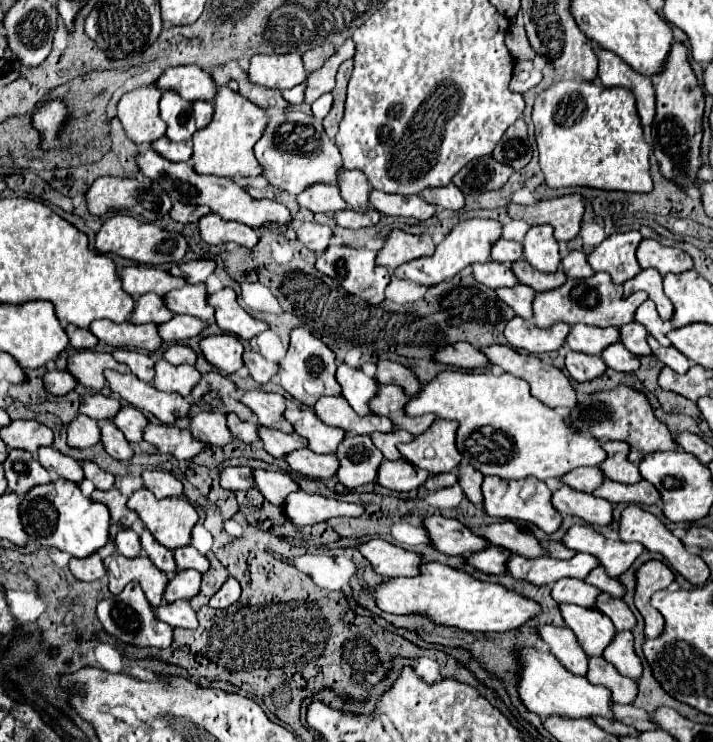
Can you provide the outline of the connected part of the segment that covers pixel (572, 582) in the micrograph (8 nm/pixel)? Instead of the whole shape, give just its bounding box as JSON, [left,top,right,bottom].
[551,579,601,609]

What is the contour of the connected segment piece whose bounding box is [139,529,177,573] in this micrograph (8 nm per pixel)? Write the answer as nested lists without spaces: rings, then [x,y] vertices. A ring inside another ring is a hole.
[[[143,529],[139,533],[139,541],[141,541],[141,551],[153,561],[153,565],[165,573],[173,573],[177,571],[175,567],[175,559],[171,555],[171,549],[167,547],[161,547],[155,537],[149,533],[149,529]]]

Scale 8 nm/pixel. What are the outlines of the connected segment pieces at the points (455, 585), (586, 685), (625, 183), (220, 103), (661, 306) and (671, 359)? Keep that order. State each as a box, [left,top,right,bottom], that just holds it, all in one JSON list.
[[373,561,541,631],[519,649,615,719],[533,77,653,193],[193,85,267,177],[623,269,671,321],[647,335,691,373]]

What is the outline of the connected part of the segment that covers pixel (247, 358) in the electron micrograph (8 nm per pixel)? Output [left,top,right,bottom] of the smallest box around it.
[243,351,279,385]

